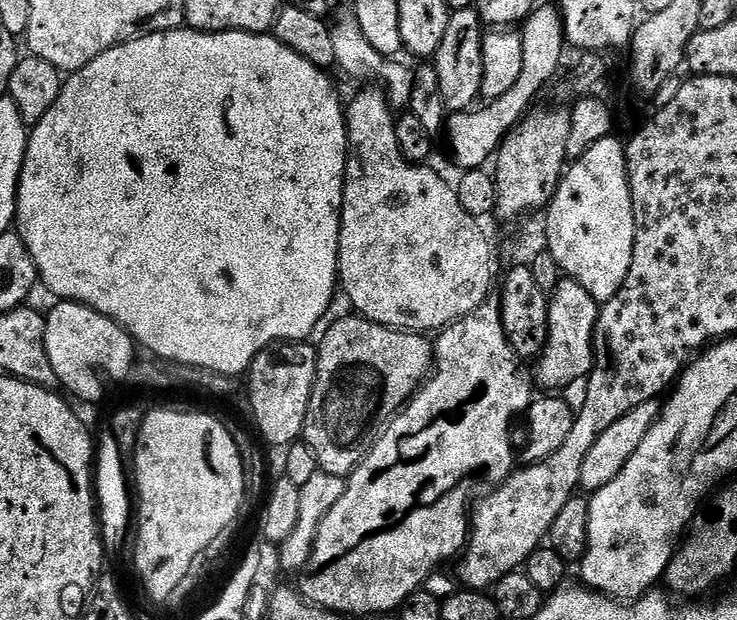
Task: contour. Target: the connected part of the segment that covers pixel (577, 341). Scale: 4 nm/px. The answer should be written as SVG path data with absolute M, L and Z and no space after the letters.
M561 278L548 301L548 341L544 353L535 361L534 380L544 390L568 388L585 379L594 363L594 333L601 305L577 280Z

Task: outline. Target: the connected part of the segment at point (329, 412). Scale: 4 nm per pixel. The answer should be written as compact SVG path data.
M359 314L351 315L323 329L324 337L318 343L316 354L316 381L303 435L309 450L316 456L317 469L345 478L351 476L352 471L368 457L368 451L376 445L376 437L411 400L413 391L428 379L434 368L434 344L427 335L406 332L402 328L387 328Z

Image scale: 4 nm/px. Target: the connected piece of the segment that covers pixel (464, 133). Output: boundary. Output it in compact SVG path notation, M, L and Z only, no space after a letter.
M541 3L520 28L522 38L522 72L513 89L485 105L481 112L469 110L451 113L445 125L445 141L463 171L485 167L499 151L501 142L523 120L540 90L557 74L564 48L567 47L562 14L555 3Z

